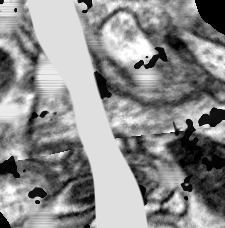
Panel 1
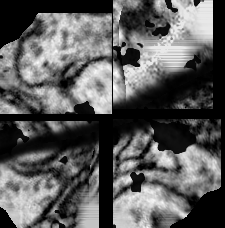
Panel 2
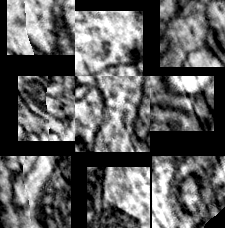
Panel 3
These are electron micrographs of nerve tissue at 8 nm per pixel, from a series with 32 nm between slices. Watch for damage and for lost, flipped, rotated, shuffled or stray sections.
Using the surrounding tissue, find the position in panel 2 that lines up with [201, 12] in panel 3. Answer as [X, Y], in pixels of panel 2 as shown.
[33, 88]

